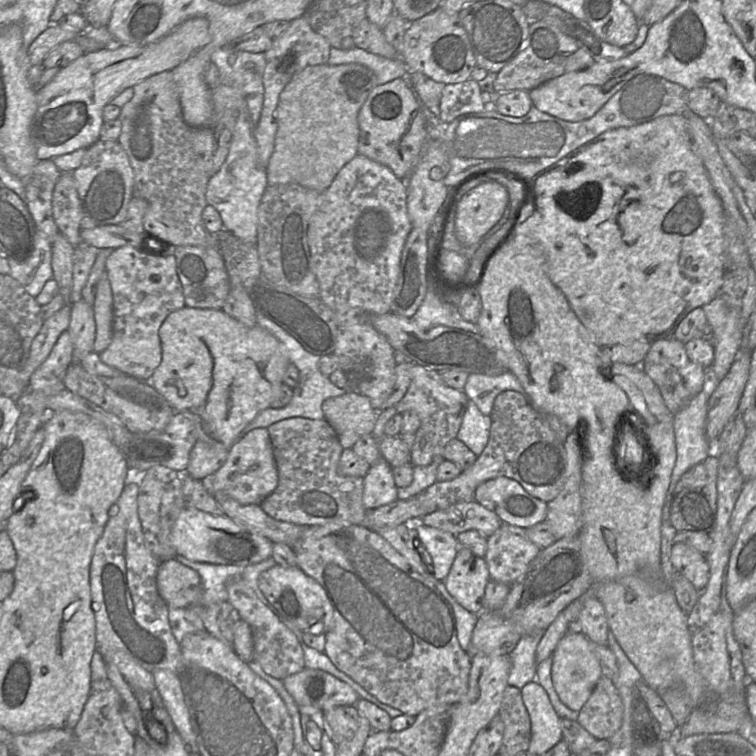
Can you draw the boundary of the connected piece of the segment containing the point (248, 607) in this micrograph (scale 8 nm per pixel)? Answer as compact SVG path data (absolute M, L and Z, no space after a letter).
M235 577L227 583L227 601L237 610L240 619L252 629L254 660L262 670L278 679L300 672L305 668L302 648L295 635L284 626L276 615L256 595L255 591L241 577Z

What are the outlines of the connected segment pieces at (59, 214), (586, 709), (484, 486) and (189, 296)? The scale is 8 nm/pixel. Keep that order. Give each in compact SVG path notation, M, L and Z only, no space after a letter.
M73 173L60 174L53 190L52 211L60 233L72 246L79 245L82 242L80 236L82 209Z
M603 675L578 711L577 722L597 740L608 740L622 724L623 700L612 680Z
M498 477L485 481L477 487L474 501L494 512L503 523L524 529L531 528L546 518L548 503L530 495L517 481Z
M178 246L174 248L176 271L183 288L185 306L199 309L223 309L230 289L224 258L217 247Z

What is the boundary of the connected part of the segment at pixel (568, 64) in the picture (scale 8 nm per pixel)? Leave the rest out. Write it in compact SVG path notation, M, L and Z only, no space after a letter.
M545 21L530 22L524 48L497 72L494 90L496 92L530 91L565 73L588 68L594 62L592 56L581 45L556 26Z

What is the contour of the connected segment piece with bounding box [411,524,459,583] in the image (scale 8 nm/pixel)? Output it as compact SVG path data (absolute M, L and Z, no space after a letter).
M411 525L413 544L417 538L426 548L432 559L432 575L444 583L459 549L455 536L428 525Z

